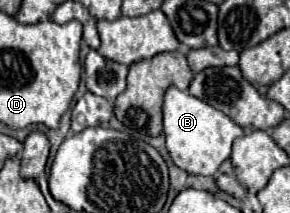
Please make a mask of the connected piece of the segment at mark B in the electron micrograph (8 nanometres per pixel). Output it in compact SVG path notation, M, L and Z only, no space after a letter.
M171 86L165 92L163 104L163 134L167 136L167 150L173 162L189 172L201 176L213 176L219 164L231 156L231 144L235 138L243 136L243 128L235 124L227 114L209 106L207 102Z

